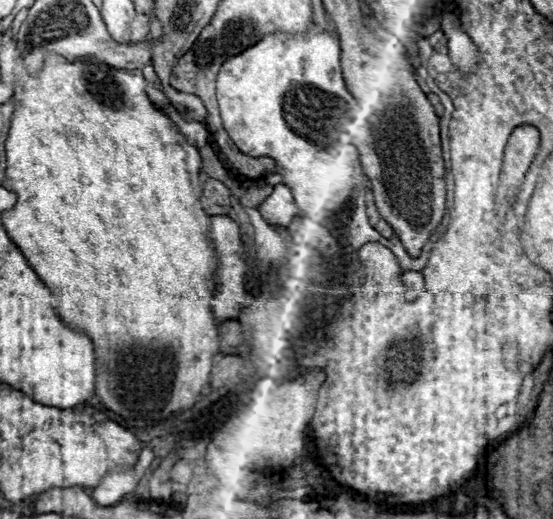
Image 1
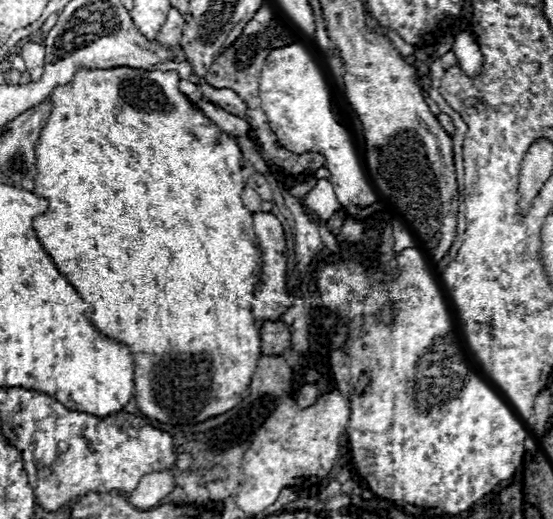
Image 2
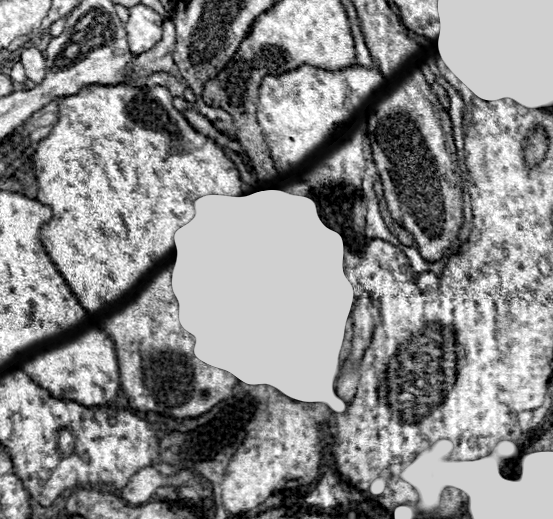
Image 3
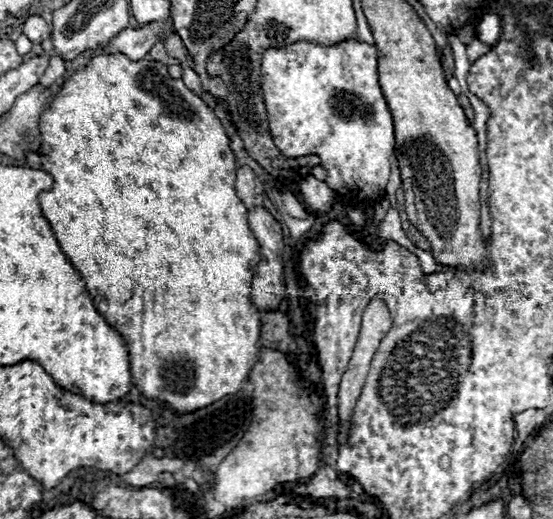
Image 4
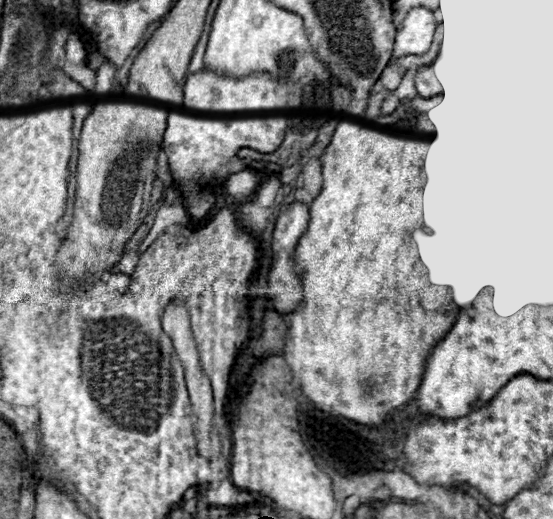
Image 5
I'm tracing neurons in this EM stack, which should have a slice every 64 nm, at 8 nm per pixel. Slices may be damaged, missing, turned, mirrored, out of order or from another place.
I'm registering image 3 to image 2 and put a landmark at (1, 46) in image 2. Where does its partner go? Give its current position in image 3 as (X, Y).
(3, 55)

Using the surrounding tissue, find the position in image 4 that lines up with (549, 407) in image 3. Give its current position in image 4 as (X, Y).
(551, 407)

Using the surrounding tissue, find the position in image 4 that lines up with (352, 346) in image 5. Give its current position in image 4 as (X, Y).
(200, 337)

